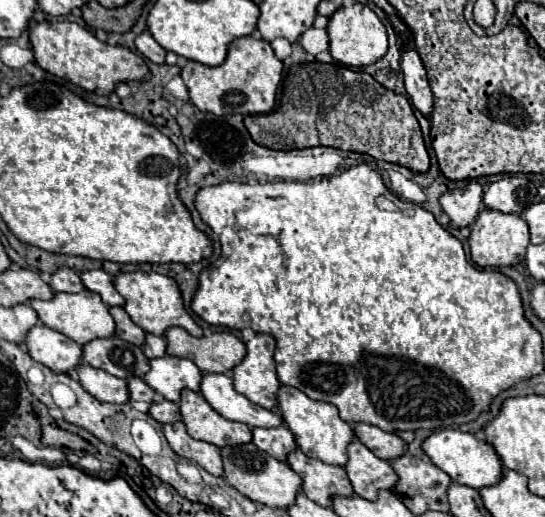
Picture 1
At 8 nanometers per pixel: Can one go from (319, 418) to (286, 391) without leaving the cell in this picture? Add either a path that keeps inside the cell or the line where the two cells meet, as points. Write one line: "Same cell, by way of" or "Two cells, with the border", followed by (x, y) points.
Same cell, by way of (312, 424), (295, 421)

